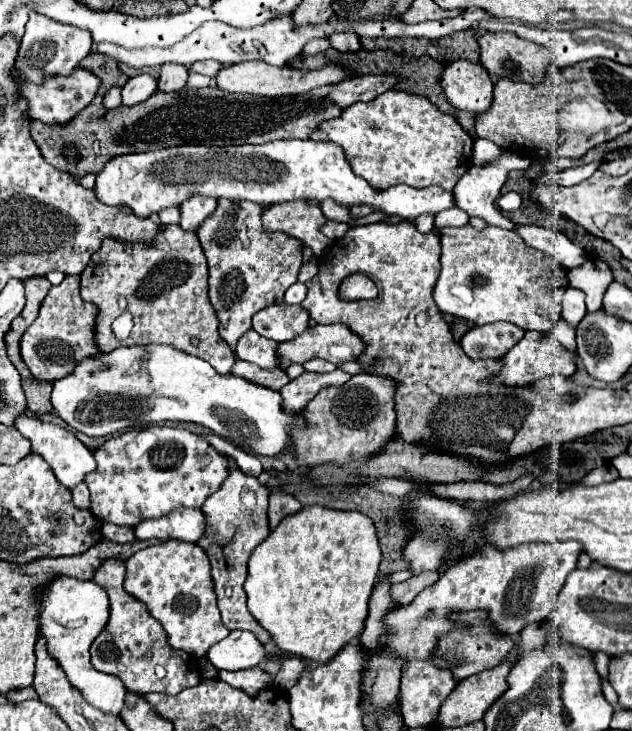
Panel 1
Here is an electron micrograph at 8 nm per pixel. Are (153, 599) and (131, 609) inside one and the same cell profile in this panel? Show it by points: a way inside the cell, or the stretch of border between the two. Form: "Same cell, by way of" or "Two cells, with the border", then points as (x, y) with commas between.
Two cells, with the border (126, 569), (123, 584), (125, 592), (133, 596), (135, 600), (145, 604), (146, 611), (161, 623), (168, 636)

